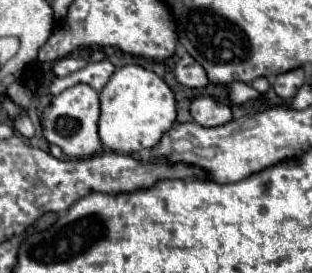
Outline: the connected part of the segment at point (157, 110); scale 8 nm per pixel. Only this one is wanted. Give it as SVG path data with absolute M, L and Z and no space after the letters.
M126 65L110 77L110 83L106 83L100 93L100 109L100 141L118 153L138 153L156 147L176 121L176 99L172 89L154 71L140 65Z

